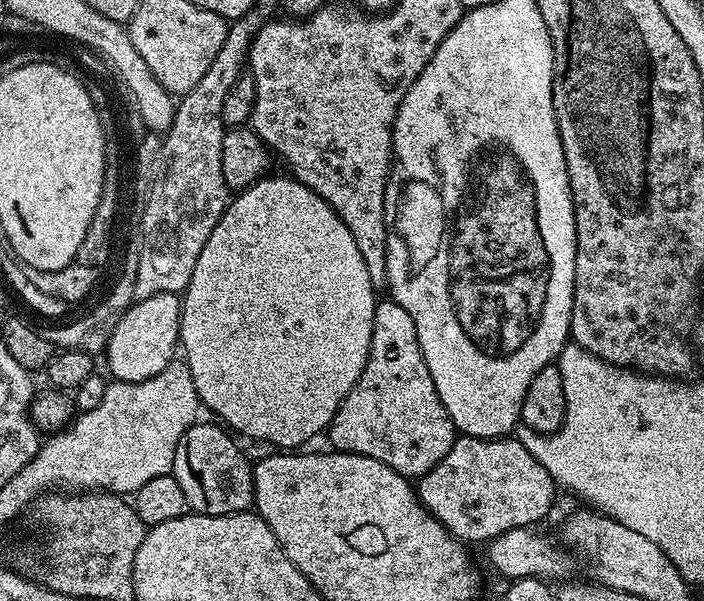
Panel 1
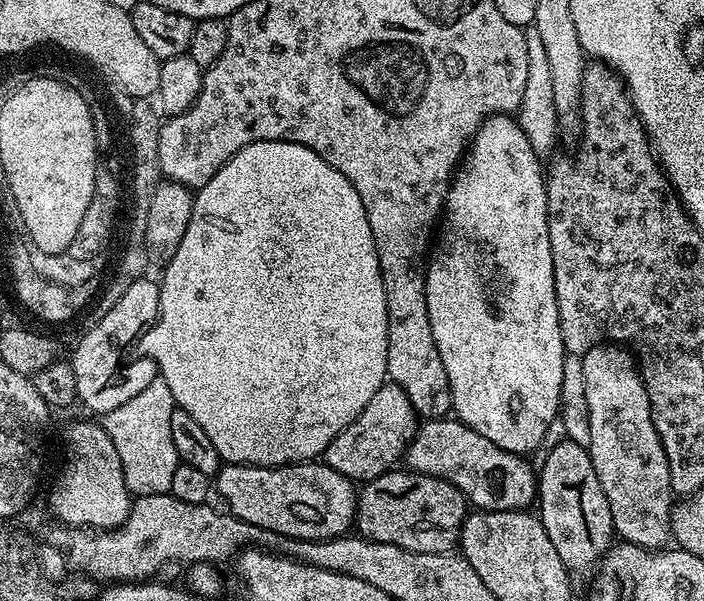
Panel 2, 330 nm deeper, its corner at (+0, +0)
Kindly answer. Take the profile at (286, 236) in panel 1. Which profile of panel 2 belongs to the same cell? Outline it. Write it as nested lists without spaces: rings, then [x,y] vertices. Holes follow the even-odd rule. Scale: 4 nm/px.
[[[281,140],[254,142],[250,146],[238,150],[238,154],[234,154],[234,158],[230,158],[230,162],[226,162],[226,166],[222,166],[222,170],[218,170],[218,174],[214,174],[214,178],[210,178],[210,182],[206,182],[206,186],[202,186],[195,193],[190,214],[190,226],[186,226],[186,234],[182,234],[182,242],[178,242],[178,250],[174,250],[174,254],[163,265],[163,268],[164,280],[159,281],[160,309],[158,310],[158,318],[152,329],[140,339],[138,352],[141,357],[156,363],[159,379],[164,380],[166,386],[170,386],[170,394],[174,394],[177,408],[186,410],[186,414],[190,414],[190,418],[198,421],[198,426],[202,426],[202,431],[209,436],[210,442],[214,442],[214,450],[218,450],[224,464],[248,464],[252,468],[280,468],[284,464],[303,464],[323,457],[326,446],[330,446],[330,442],[334,442],[334,438],[338,438],[338,434],[342,434],[342,430],[346,430],[346,426],[350,426],[350,422],[354,422],[354,418],[358,418],[358,414],[362,414],[362,410],[366,410],[366,402],[370,402],[370,398],[374,398],[374,394],[378,394],[378,390],[386,382],[388,375],[388,367],[386,366],[386,346],[388,345],[386,290],[382,290],[378,250],[374,246],[374,234],[370,234],[370,222],[366,222],[366,206],[362,206],[362,198],[358,198],[358,190],[354,190],[350,178],[346,178],[346,174],[334,170],[334,166],[330,166],[330,162],[326,162],[318,154],[314,154],[314,150],[301,144],[291,144]]]

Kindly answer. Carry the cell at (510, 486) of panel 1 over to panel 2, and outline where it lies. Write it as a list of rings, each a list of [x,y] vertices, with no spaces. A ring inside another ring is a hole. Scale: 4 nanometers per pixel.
[[[411,470],[383,472],[378,478],[367,481],[359,489],[356,502],[354,528],[365,540],[386,542],[390,546],[402,546],[415,552],[452,552],[460,539],[460,528],[470,512],[464,495],[450,482],[437,476],[418,474]]]

